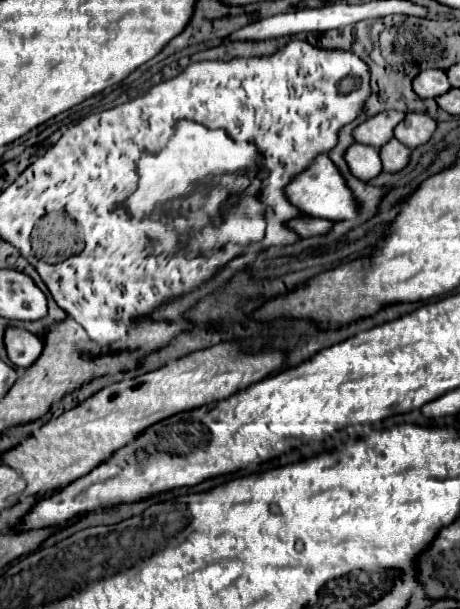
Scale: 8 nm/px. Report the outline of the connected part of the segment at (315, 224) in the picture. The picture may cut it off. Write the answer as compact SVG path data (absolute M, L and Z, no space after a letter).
M298 215L296 219L290 219L286 223L288 229L292 229L294 233L298 233L300 237L312 237L312 235L322 235L332 227L332 221L326 219L316 219L316 217L308 217L308 215Z

